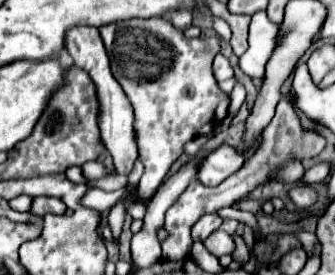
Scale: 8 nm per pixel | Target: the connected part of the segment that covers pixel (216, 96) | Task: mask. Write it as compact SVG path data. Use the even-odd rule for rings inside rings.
M162 17L152 19L128 19L126 23L110 23L100 27L100 35L104 47L110 57L110 67L114 79L122 85L128 101L134 109L134 133L136 143L140 149L140 161L144 163L144 175L136 189L136 201L148 203L152 195L162 185L166 173L170 171L172 163L180 157L184 143L196 139L200 135L212 133L222 119L226 117L228 109L228 95L218 87L212 75L212 59L220 51L218 37L208 39L184 39L182 31L178 31L170 21Z

